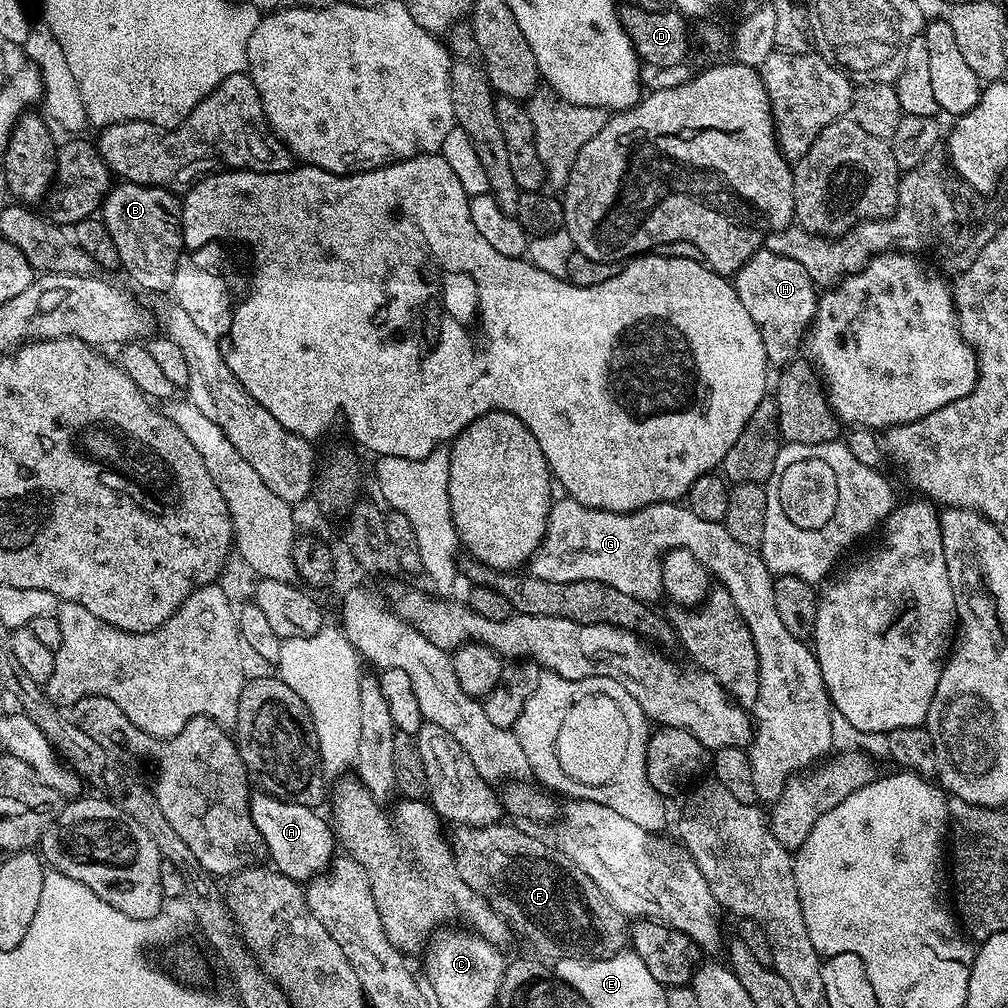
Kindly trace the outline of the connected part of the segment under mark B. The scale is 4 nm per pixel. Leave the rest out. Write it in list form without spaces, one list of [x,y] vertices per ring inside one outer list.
[[[120,182],[109,187],[98,209],[99,219],[103,220],[118,249],[120,268],[128,271],[129,278],[148,292],[167,293],[174,282],[174,270],[184,248],[180,233],[181,203],[181,197],[167,188]]]

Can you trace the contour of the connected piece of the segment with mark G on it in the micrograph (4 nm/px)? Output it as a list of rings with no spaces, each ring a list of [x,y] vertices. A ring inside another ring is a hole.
[[[571,498],[557,499],[552,505],[550,514],[548,515],[548,525],[546,526],[546,534],[544,540],[538,546],[538,550],[533,554],[530,561],[531,575],[538,578],[546,578],[546,582],[578,582],[579,580],[597,580],[606,586],[610,586],[614,590],[622,590],[622,594],[630,594],[630,598],[638,598],[645,602],[656,602],[652,600],[661,599],[664,583],[662,582],[662,570],[660,562],[665,552],[671,548],[685,548],[690,550],[690,554],[694,554],[694,558],[698,558],[698,562],[702,562],[702,566],[714,577],[715,583],[719,587],[725,588],[730,594],[730,598],[734,598],[734,606],[738,606],[738,610],[742,614],[742,618],[746,622],[746,626],[750,630],[750,634],[754,638],[754,646],[758,654],[758,666],[760,667],[760,685],[758,686],[758,698],[756,699],[756,707],[754,709],[754,731],[752,733],[752,743],[748,745],[746,751],[750,758],[750,771],[754,774],[754,790],[757,797],[761,801],[775,802],[782,794],[785,784],[793,779],[797,774],[803,773],[805,770],[811,769],[813,766],[819,765],[833,751],[831,738],[831,724],[834,715],[832,701],[828,698],[828,691],[822,682],[822,670],[816,661],[816,653],[805,641],[794,638],[794,634],[790,634],[790,630],[786,630],[786,625],[782,622],[777,608],[774,606],[774,586],[773,575],[764,565],[764,559],[760,557],[759,551],[742,546],[742,542],[734,542],[734,538],[730,538],[730,534],[724,529],[721,522],[706,522],[706,518],[698,518],[698,514],[694,514],[687,506],[680,502],[669,502],[666,504],[651,504],[645,508],[640,508],[636,512],[611,512],[610,510],[598,510],[590,506],[582,506],[577,500]]]

